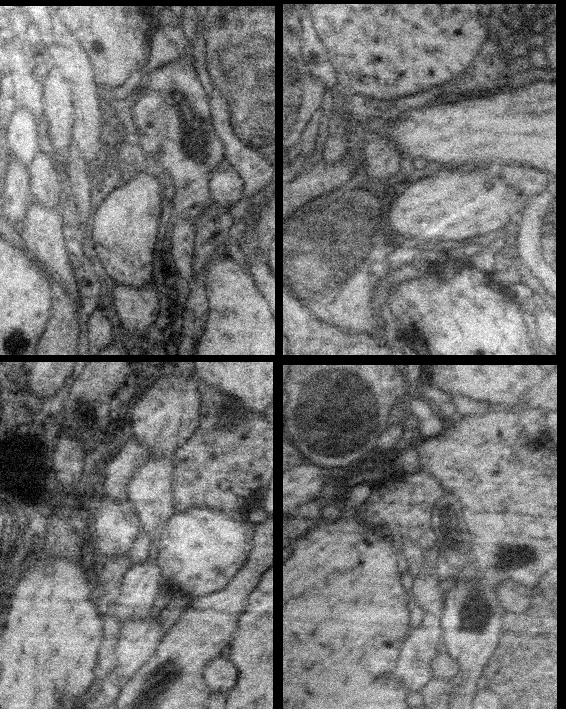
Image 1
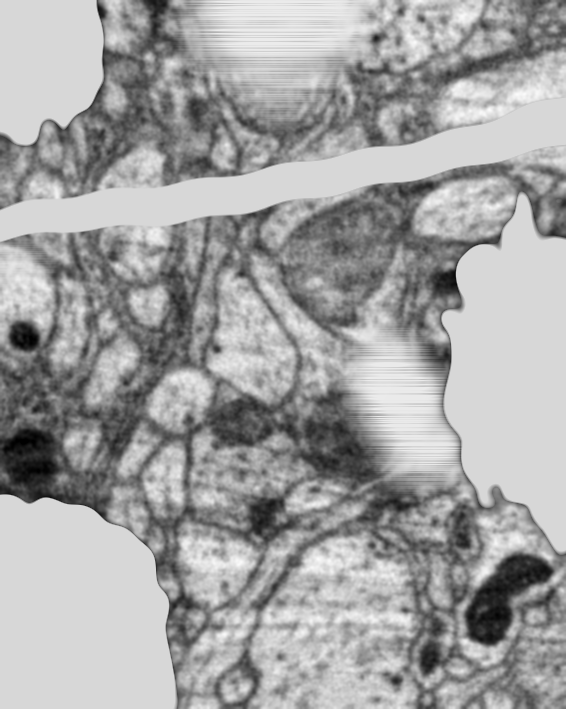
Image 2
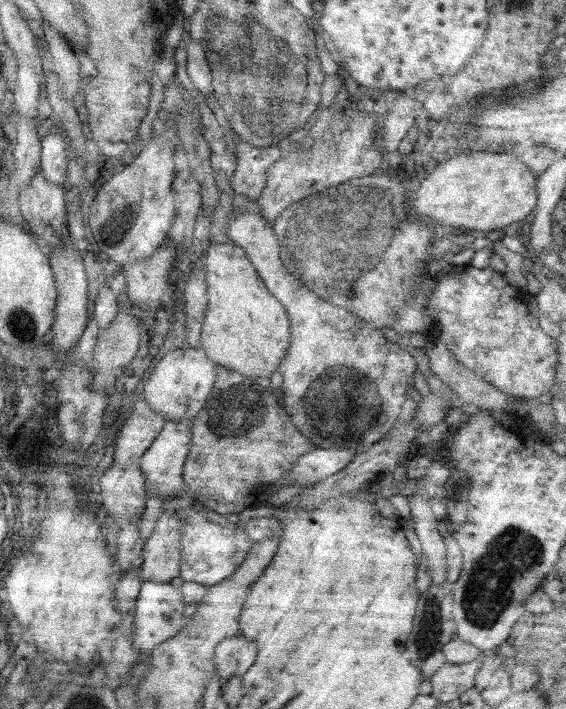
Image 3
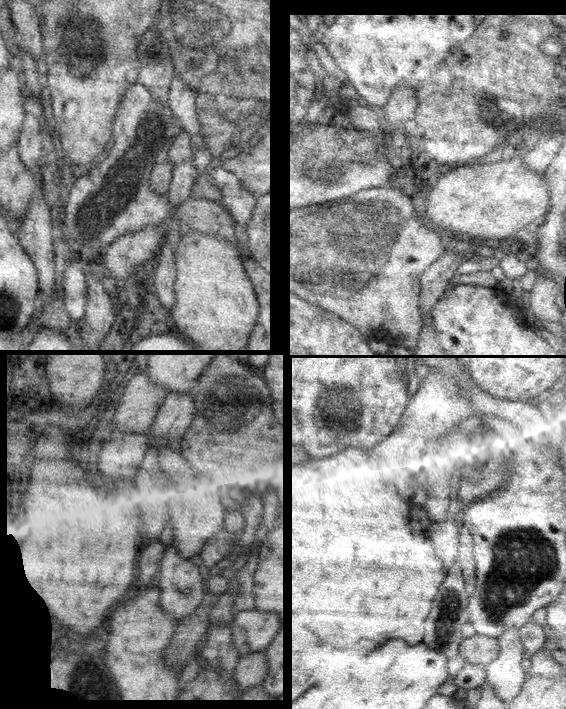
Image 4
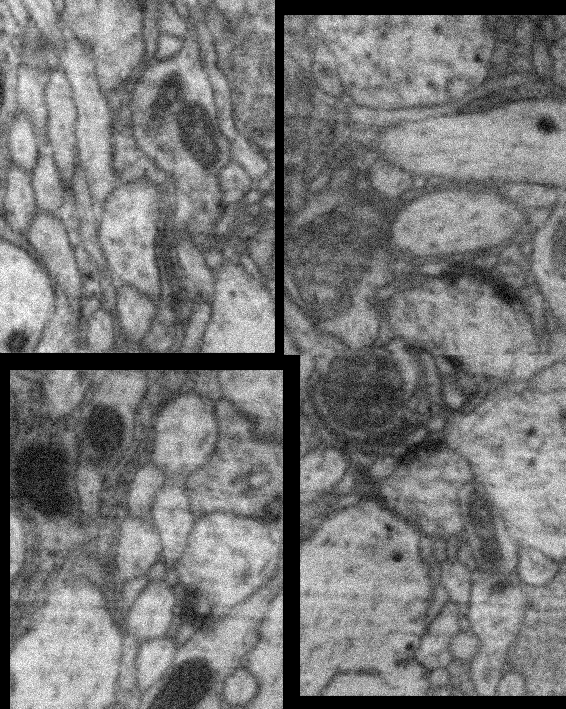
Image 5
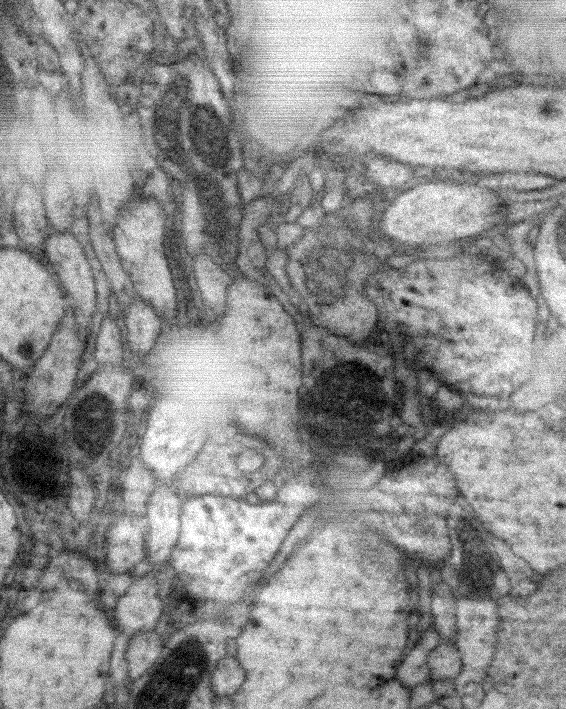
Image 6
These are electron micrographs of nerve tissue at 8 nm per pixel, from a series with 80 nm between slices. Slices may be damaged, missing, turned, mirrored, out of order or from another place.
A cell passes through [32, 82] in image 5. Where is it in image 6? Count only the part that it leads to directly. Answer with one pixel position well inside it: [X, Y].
[42, 115]

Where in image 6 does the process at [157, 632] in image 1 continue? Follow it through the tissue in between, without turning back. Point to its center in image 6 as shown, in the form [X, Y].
[142, 651]

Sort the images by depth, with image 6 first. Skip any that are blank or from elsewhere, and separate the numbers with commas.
6, 5, 1, 2, 3, 4

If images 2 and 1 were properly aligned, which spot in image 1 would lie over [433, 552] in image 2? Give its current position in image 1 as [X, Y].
[419, 539]

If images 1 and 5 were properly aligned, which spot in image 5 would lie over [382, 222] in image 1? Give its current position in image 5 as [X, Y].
[392, 233]

